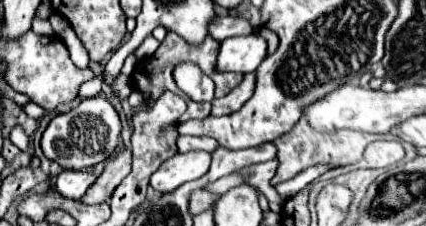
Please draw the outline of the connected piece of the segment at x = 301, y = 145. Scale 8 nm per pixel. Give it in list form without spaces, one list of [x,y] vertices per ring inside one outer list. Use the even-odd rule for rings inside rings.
[[[297,121],[297,125],[281,135],[277,141],[273,141],[277,145],[277,159],[279,159],[279,167],[275,177],[271,179],[273,185],[279,185],[281,181],[287,181],[291,177],[295,177],[297,173],[301,173],[303,169],[317,165],[317,163],[331,163],[333,167],[343,167],[349,163],[357,163],[363,157],[363,151],[369,143],[383,139],[381,135],[371,135],[371,133],[357,133],[351,129],[341,129],[337,133],[317,133],[315,129],[309,129],[309,125],[305,125],[305,121]]]

